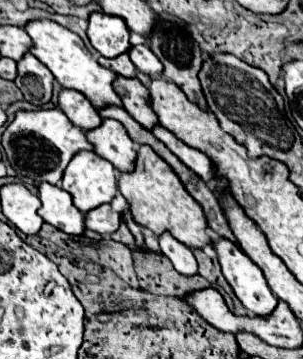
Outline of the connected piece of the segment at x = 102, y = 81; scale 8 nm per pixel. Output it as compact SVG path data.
M34 18L34 20L26 22L24 30L32 38L30 52L50 68L50 72L62 86L82 92L92 102L94 108L100 108L106 104L118 104L118 106L122 104L118 94L112 88L116 74L112 70L106 70L104 66L100 66L96 60L92 60L92 54L88 52L88 48L84 46L82 38L76 32L72 32L72 30L64 28L62 24L48 20L48 18Z

